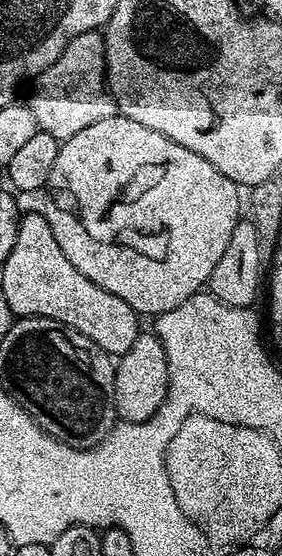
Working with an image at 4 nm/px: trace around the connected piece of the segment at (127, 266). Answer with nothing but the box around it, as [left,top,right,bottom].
[41,114,241,318]

